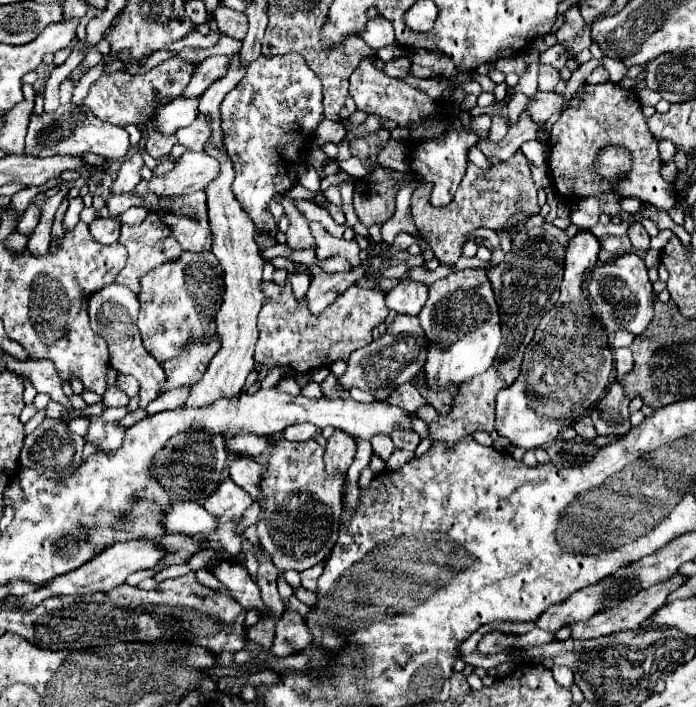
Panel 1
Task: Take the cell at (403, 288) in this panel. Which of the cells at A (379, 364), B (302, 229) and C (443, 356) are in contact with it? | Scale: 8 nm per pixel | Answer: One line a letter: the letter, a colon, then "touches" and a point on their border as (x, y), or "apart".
A: touches (407, 314)
B: apart
C: touches (425, 302)

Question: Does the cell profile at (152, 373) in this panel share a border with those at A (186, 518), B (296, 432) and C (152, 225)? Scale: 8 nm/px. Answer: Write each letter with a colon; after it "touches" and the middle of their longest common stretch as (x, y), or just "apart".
A: apart
B: apart
C: touches (126, 287)

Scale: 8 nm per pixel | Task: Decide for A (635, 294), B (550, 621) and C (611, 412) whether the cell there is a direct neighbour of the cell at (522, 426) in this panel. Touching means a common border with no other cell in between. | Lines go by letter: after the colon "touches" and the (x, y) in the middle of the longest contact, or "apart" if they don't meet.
A: touches (589, 303)
B: apart
C: touches (601, 396)

